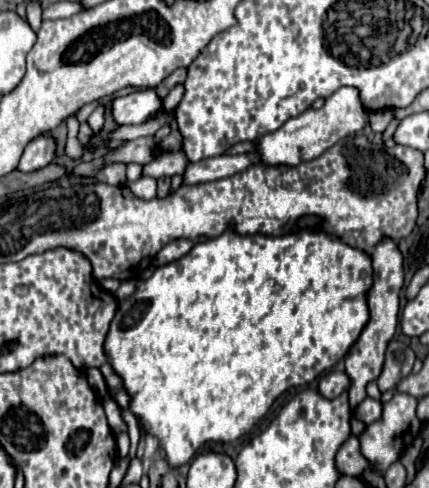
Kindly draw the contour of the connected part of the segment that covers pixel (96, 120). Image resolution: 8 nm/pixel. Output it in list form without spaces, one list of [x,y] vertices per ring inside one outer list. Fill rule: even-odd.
[[[100,104],[90,116],[88,116],[88,124],[92,130],[102,130],[104,126],[104,106]]]

